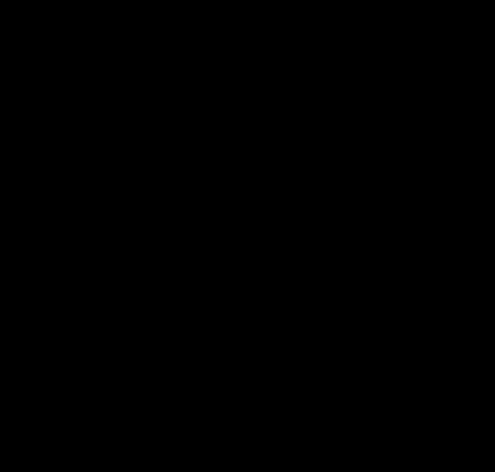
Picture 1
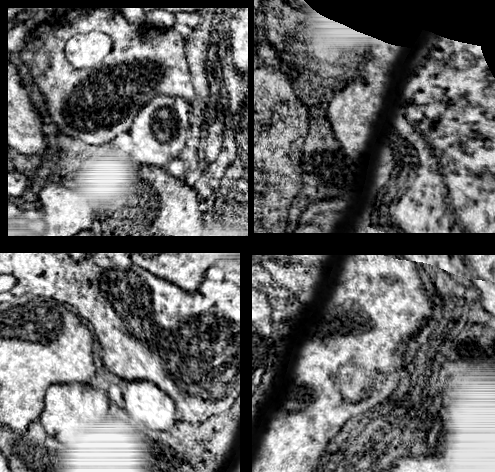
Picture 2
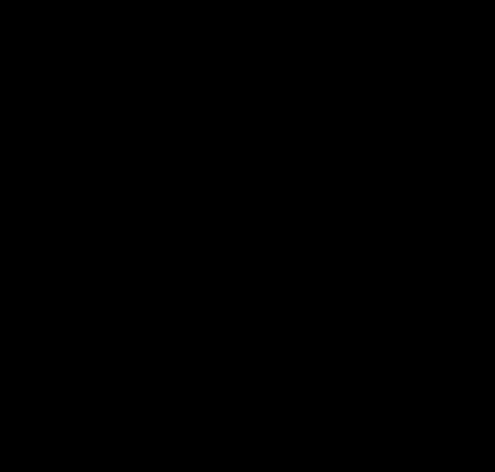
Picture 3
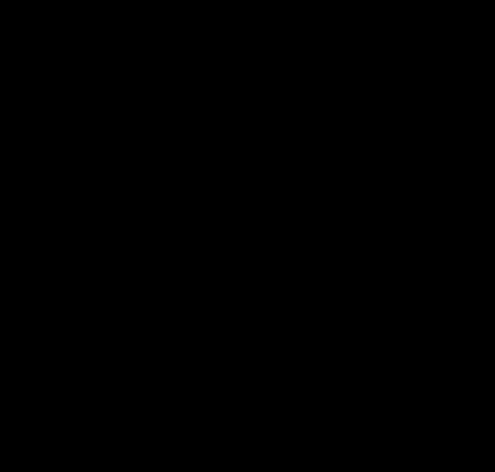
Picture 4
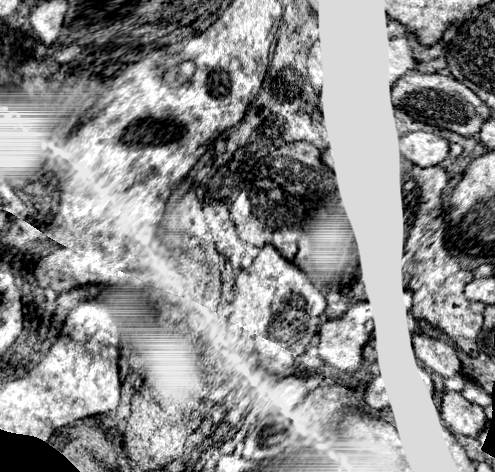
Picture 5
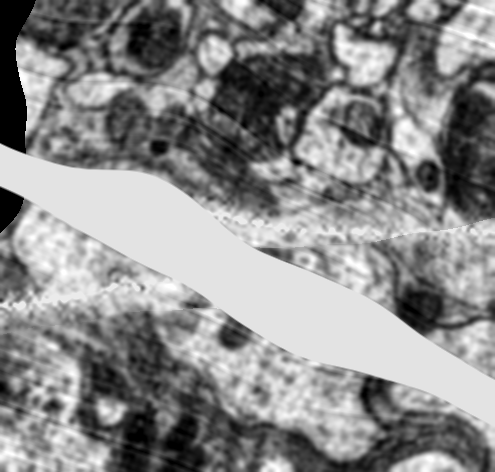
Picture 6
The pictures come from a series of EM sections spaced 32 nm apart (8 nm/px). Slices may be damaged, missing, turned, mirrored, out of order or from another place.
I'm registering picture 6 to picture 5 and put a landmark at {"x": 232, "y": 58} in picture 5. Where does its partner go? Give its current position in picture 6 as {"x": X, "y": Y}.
{"x": 90, "y": 270}

